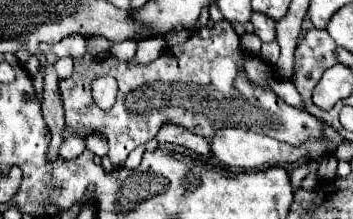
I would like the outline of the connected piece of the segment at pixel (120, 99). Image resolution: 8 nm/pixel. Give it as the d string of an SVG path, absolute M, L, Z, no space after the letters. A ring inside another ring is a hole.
M221 20L213 24L211 28L201 26L187 42L179 46L167 48L161 58L157 58L151 64L137 64L135 60L117 60L113 54L109 54L105 60L93 56L91 52L85 52L85 56L75 60L75 70L69 78L59 80L59 94L63 100L65 108L65 128L63 128L63 140L69 136L87 136L87 134L103 134L109 142L109 160L115 168L123 166L129 152L135 150L137 146L143 146L147 140L155 138L159 132L159 126L163 122L175 122L203 138L211 138L215 130L221 130L225 126L243 126L245 130L255 130L259 134L271 136L279 142L291 144L291 146L301 146L303 142L315 142L319 138L325 138L323 134L323 122L305 110L293 108L287 102L283 102L271 88L267 86L253 86L251 80L247 80L245 70L243 70L243 50L239 46L239 36L233 30L233 26L227 20ZM99 74L109 74L117 78L119 82L119 92L117 92L117 102L111 110L99 110L93 102L91 96L91 82Z

